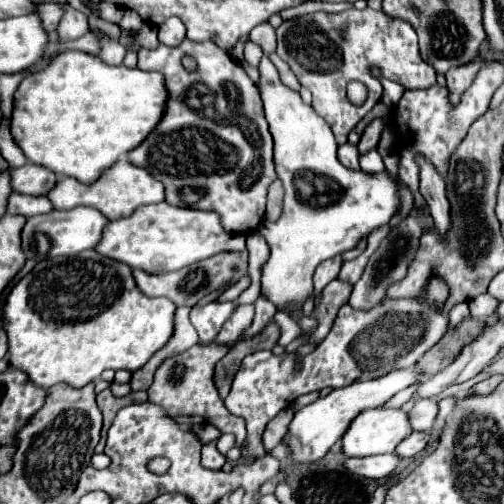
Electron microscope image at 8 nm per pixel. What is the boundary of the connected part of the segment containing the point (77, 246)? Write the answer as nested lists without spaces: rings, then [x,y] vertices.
[[[75,207],[69,211],[51,211],[47,215],[29,217],[23,227],[23,251],[27,257],[73,257],[81,251],[95,249],[101,241],[103,227],[109,219],[93,207]]]

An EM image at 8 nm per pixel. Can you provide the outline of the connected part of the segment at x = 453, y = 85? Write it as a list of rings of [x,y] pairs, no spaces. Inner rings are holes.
[[[477,59],[473,65],[463,65],[461,69],[449,69],[447,77],[447,89],[449,89],[449,101],[451,105],[457,105],[461,101],[461,95],[467,91],[467,87],[473,83],[473,77],[483,67],[483,61]]]

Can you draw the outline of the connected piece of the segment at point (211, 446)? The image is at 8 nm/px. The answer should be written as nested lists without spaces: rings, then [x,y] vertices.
[[[207,443],[207,445],[203,445],[201,463],[203,463],[203,467],[207,467],[211,471],[219,471],[225,465],[225,457],[217,451],[215,443]]]

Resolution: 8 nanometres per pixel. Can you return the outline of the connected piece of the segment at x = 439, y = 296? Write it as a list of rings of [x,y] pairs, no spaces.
[[[431,279],[427,285],[427,295],[429,295],[429,299],[433,299],[441,305],[447,297],[447,285],[441,279]]]

